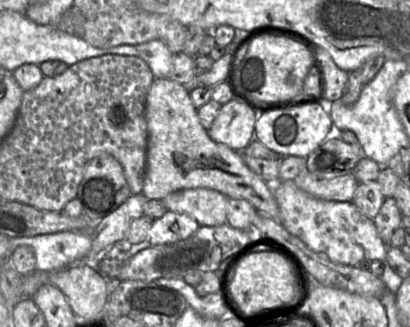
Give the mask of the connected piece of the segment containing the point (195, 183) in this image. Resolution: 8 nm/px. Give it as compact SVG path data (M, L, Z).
M155 78L146 98L145 117L148 125L148 148L146 173L142 193L147 199L164 199L168 194L184 189L209 188L217 190L229 199L245 199L260 214L280 221L280 210L273 193L273 184L268 184L244 162L240 152L214 141L202 126L197 108L188 88L170 78Z

